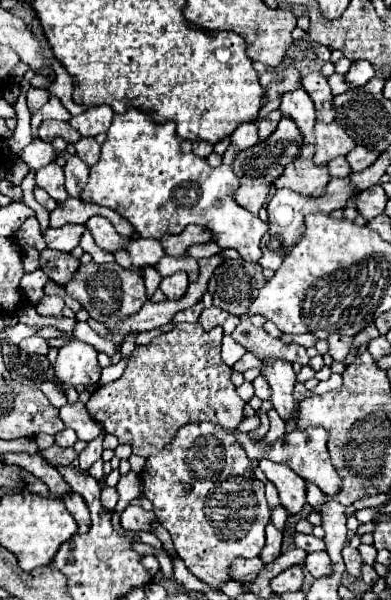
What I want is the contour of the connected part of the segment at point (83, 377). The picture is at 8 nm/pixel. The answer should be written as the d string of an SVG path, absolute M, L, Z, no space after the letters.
M69 341L59 349L57 361L53 365L55 377L71 387L89 385L99 381L101 367L97 363L97 351L83 341Z

